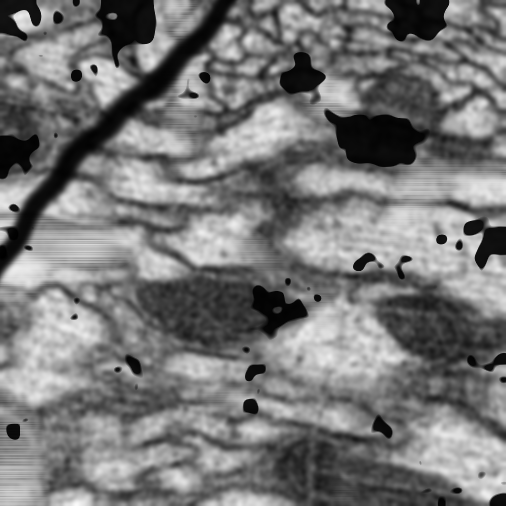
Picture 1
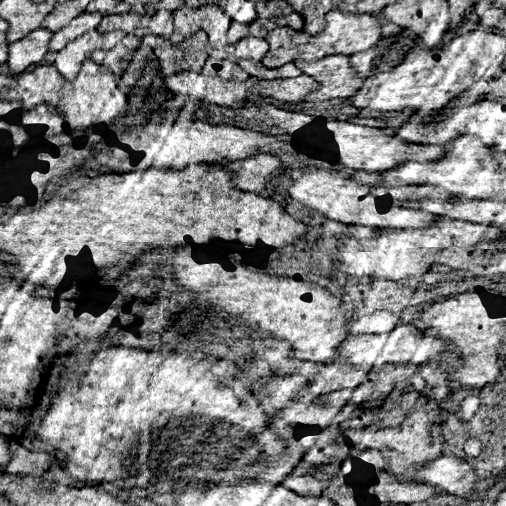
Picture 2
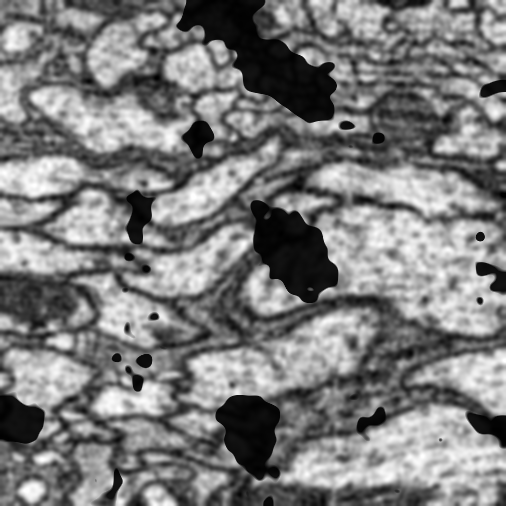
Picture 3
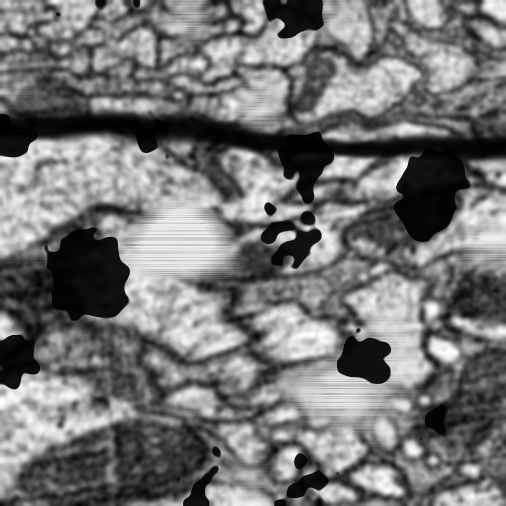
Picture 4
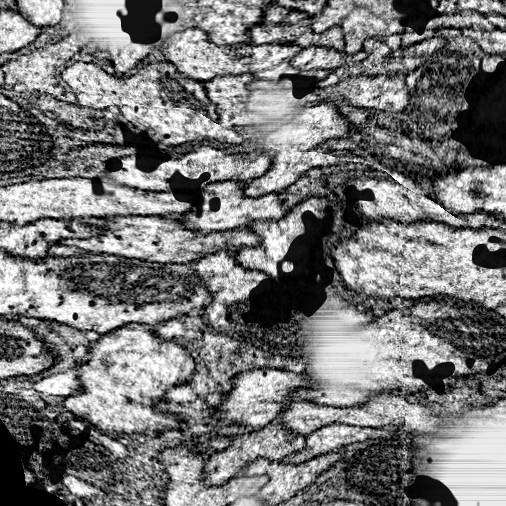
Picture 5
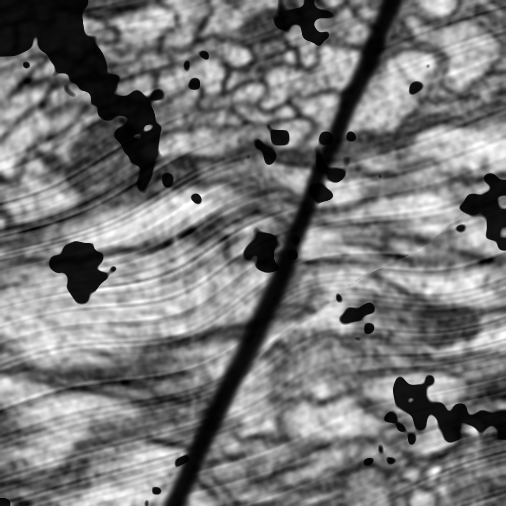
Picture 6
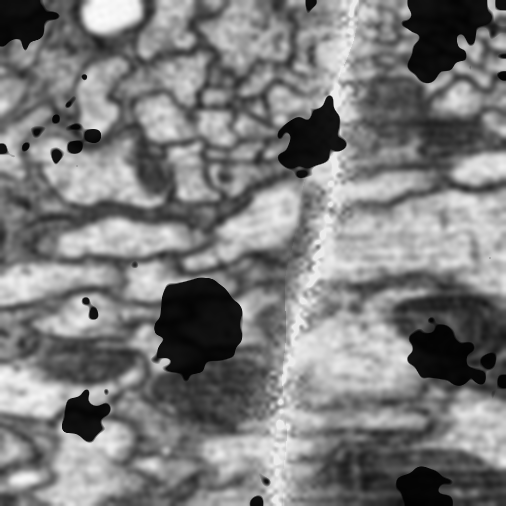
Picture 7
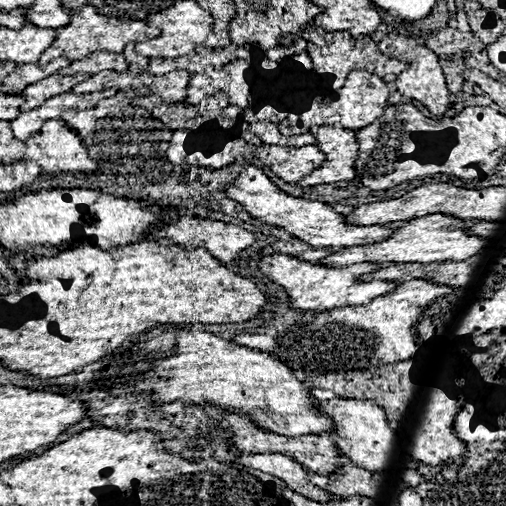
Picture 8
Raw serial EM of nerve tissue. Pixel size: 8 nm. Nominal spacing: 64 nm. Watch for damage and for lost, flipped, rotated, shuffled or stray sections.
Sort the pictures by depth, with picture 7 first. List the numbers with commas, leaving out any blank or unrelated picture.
7, 1, 5, 8, 4, 3, 6, 2

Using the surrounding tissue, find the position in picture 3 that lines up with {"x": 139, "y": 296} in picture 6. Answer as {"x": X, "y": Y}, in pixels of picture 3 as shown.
{"x": 382, "y": 253}

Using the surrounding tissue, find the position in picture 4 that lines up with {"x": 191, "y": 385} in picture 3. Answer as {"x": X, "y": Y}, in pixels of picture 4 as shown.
{"x": 250, "y": 319}

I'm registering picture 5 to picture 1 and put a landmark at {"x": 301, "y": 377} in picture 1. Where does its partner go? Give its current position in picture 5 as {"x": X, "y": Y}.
{"x": 373, "y": 388}

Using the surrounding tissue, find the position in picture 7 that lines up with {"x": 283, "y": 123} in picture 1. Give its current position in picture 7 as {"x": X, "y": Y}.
{"x": 285, "y": 209}

